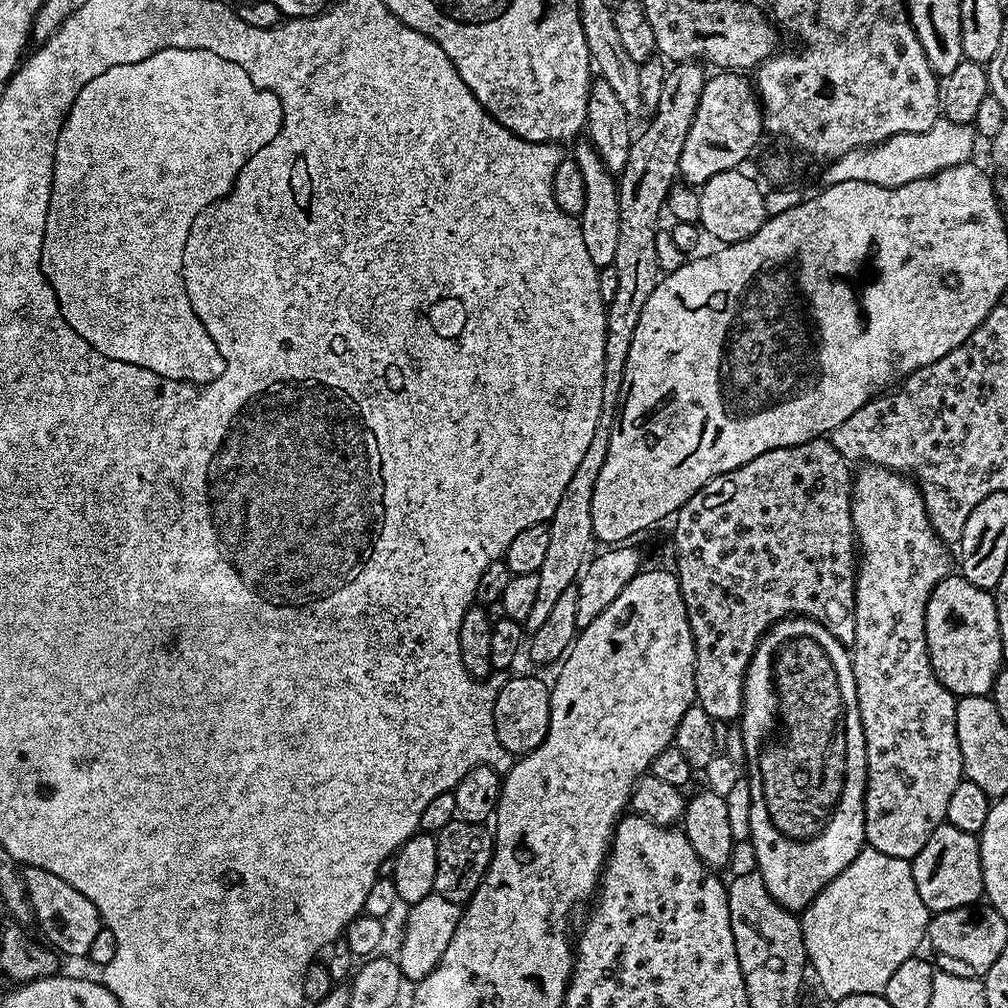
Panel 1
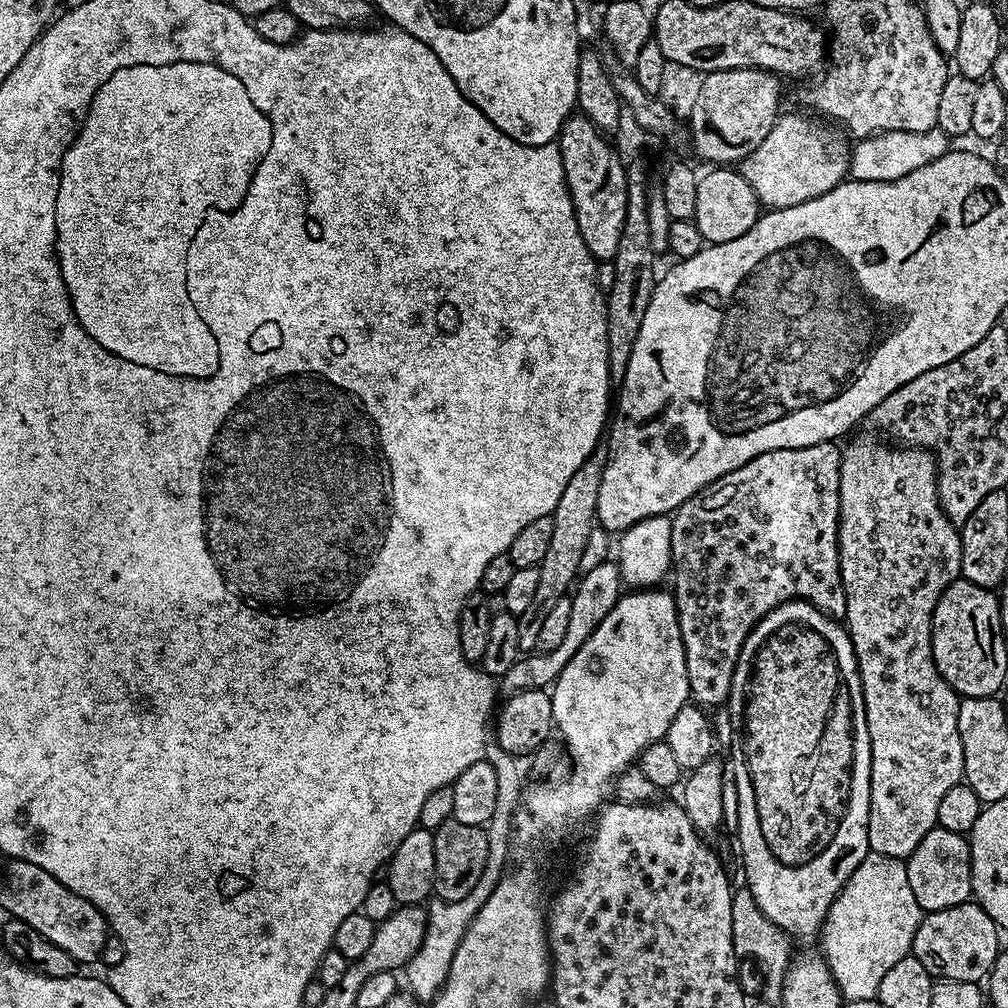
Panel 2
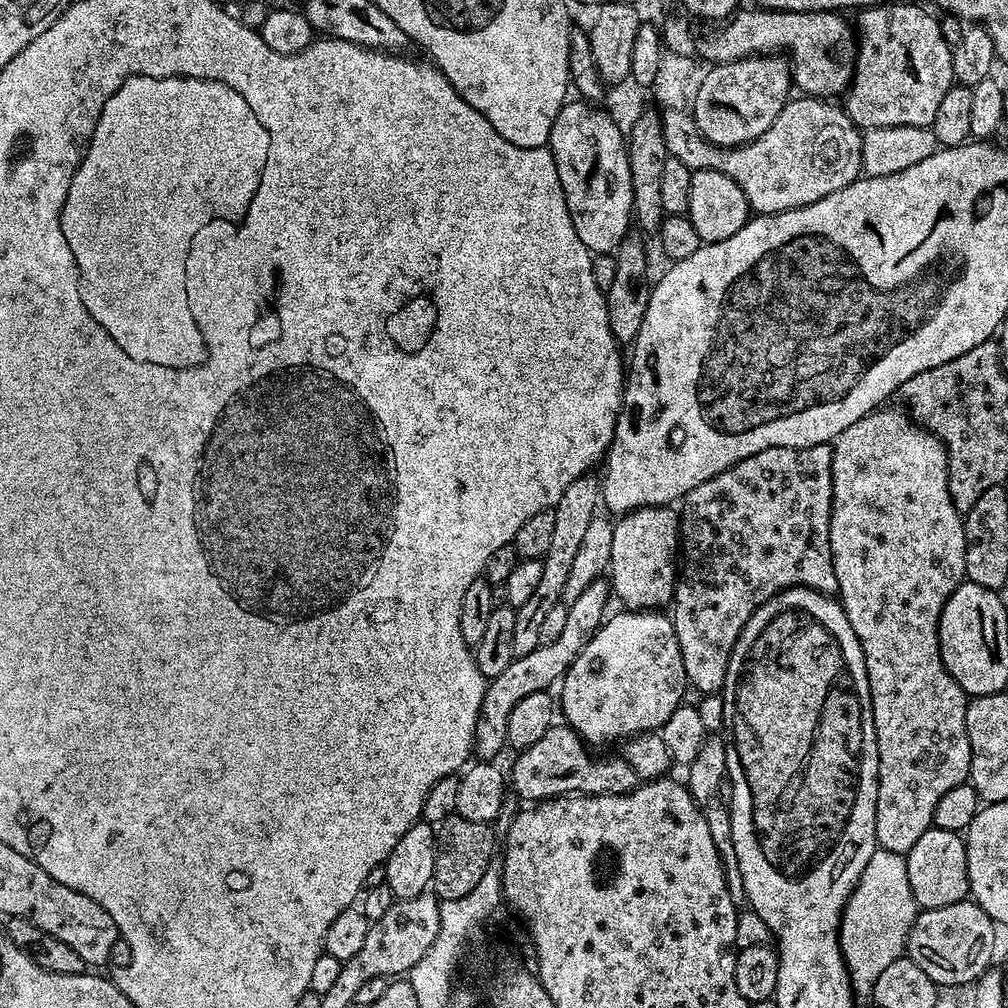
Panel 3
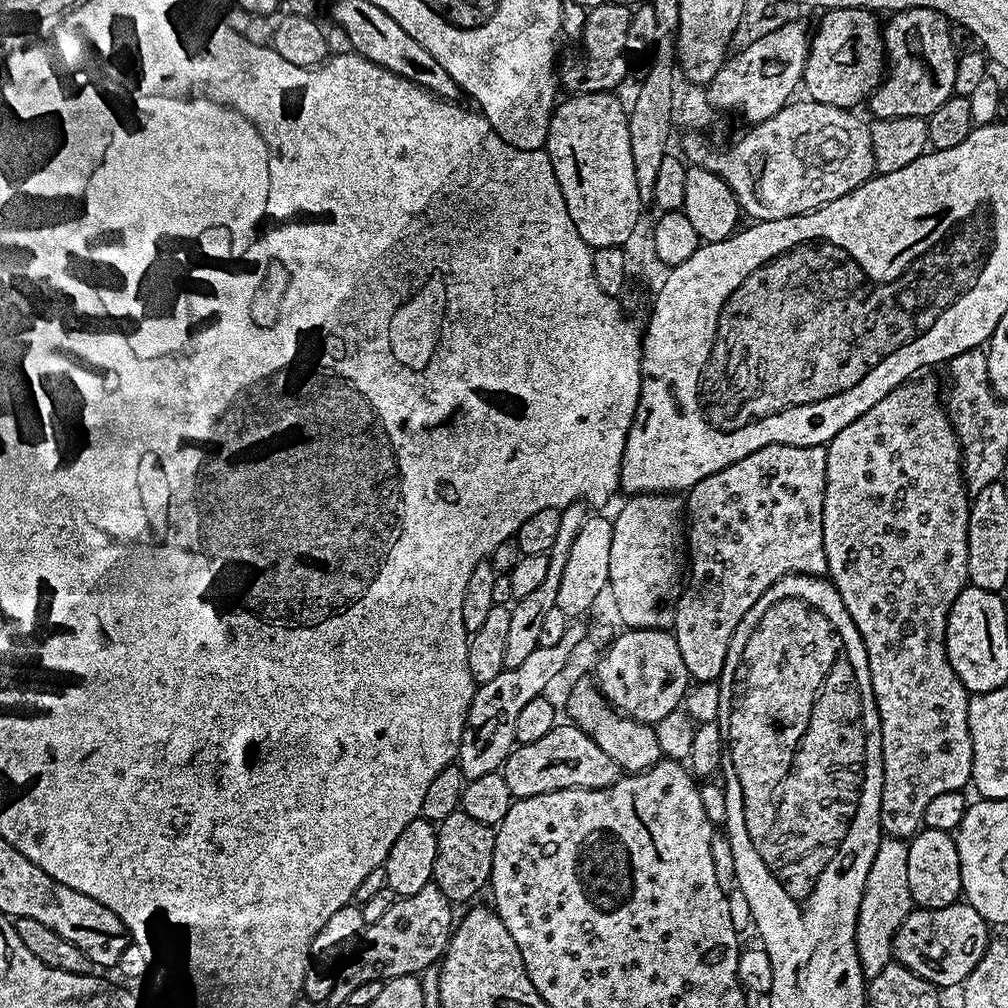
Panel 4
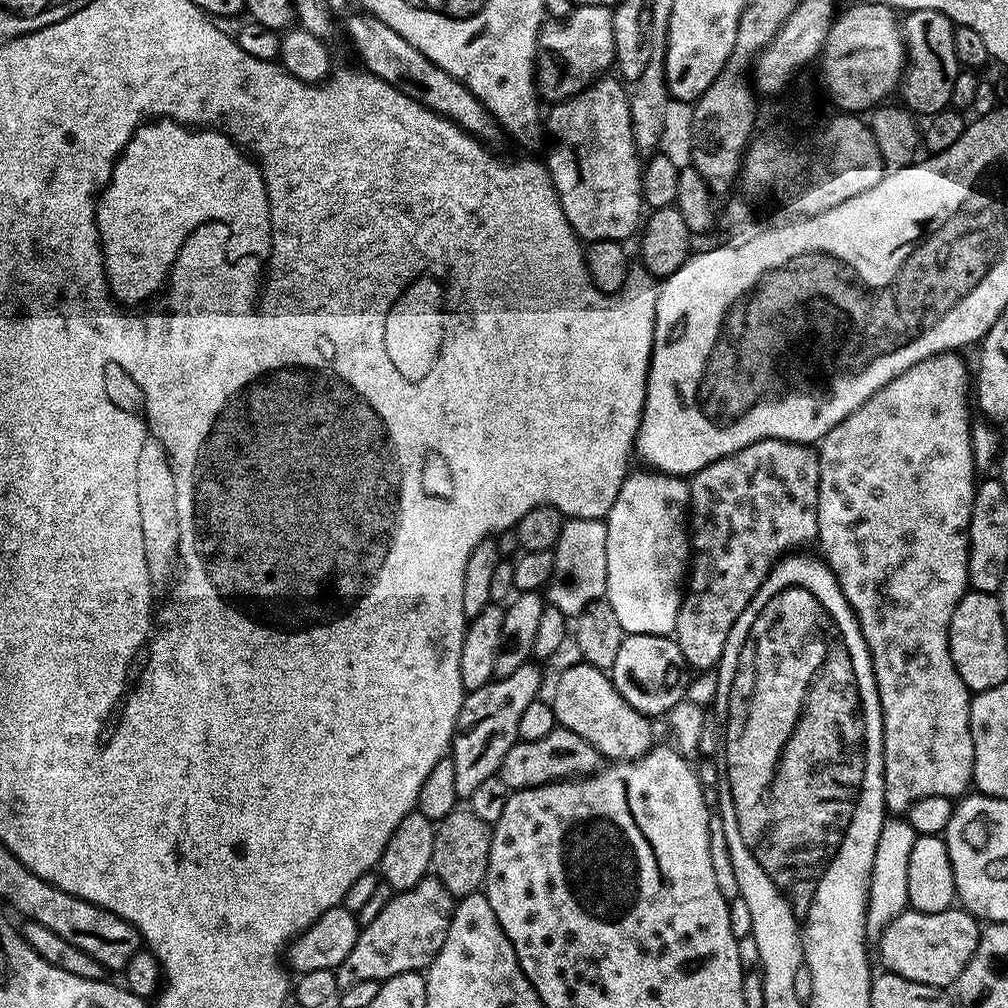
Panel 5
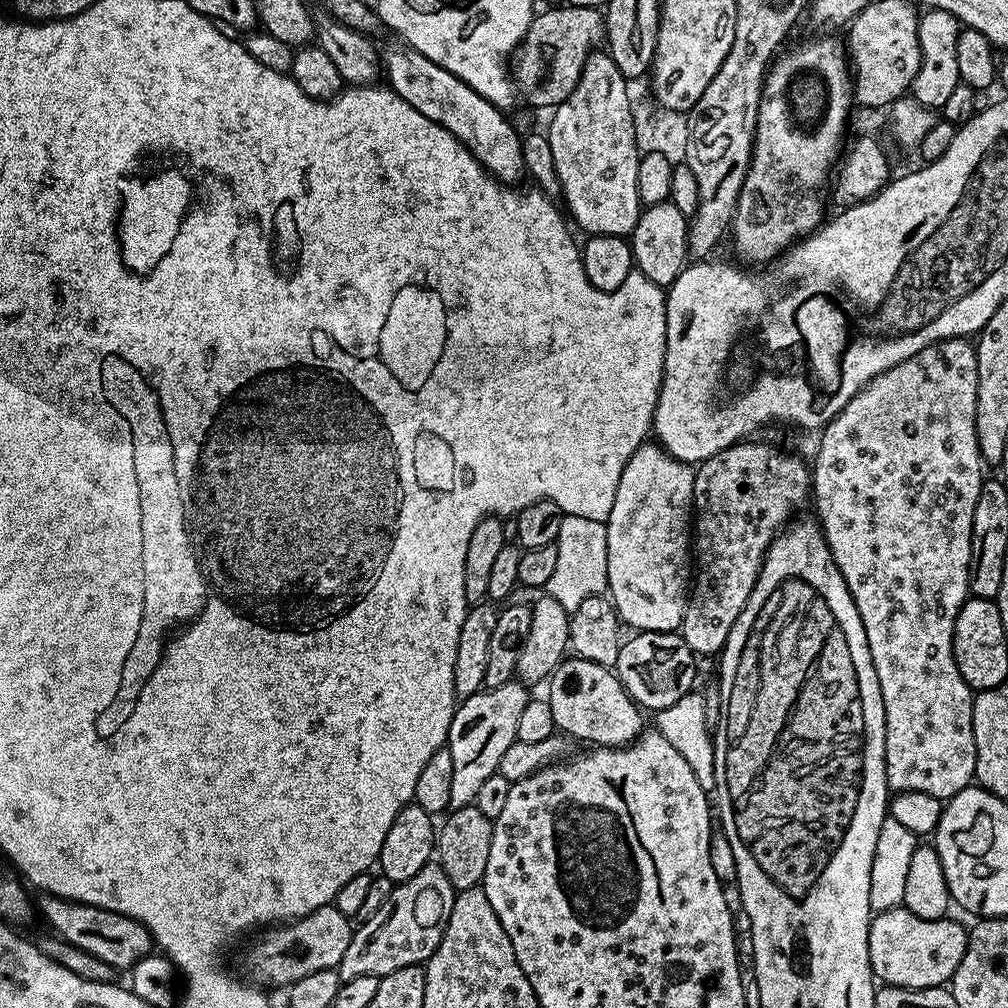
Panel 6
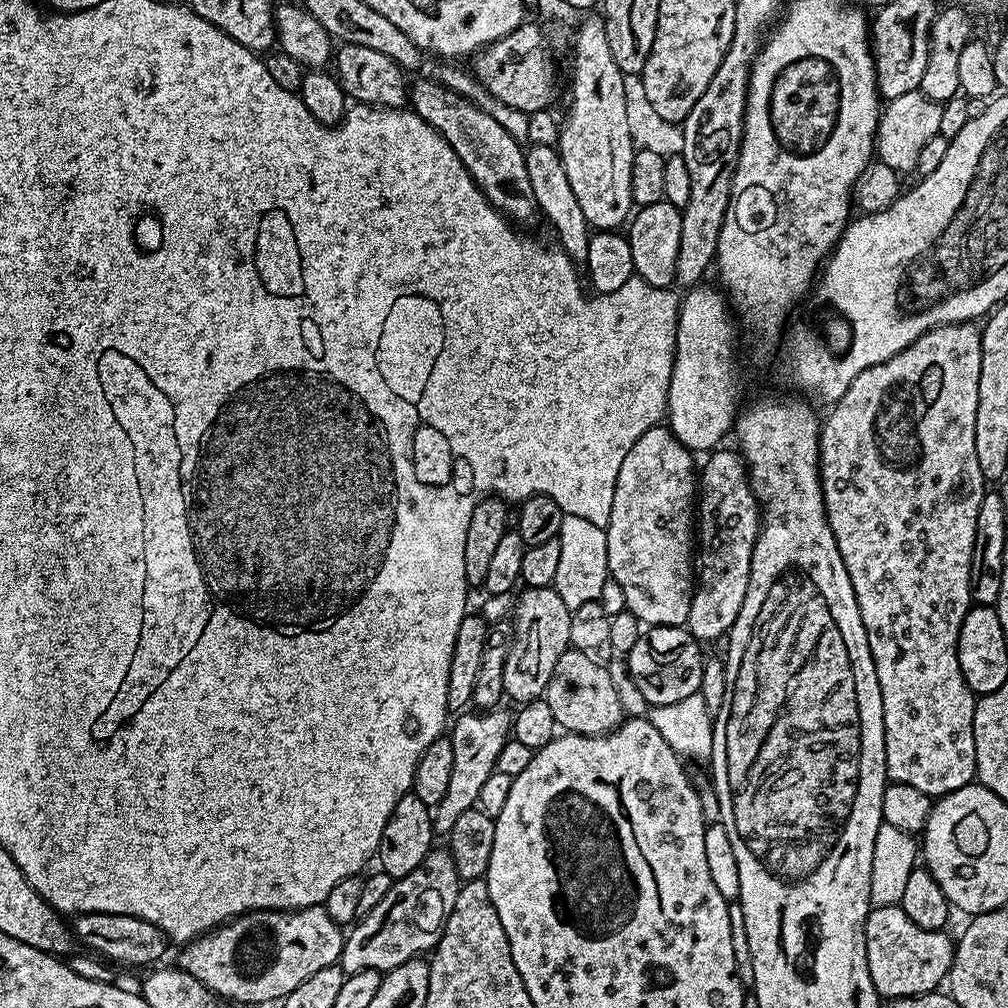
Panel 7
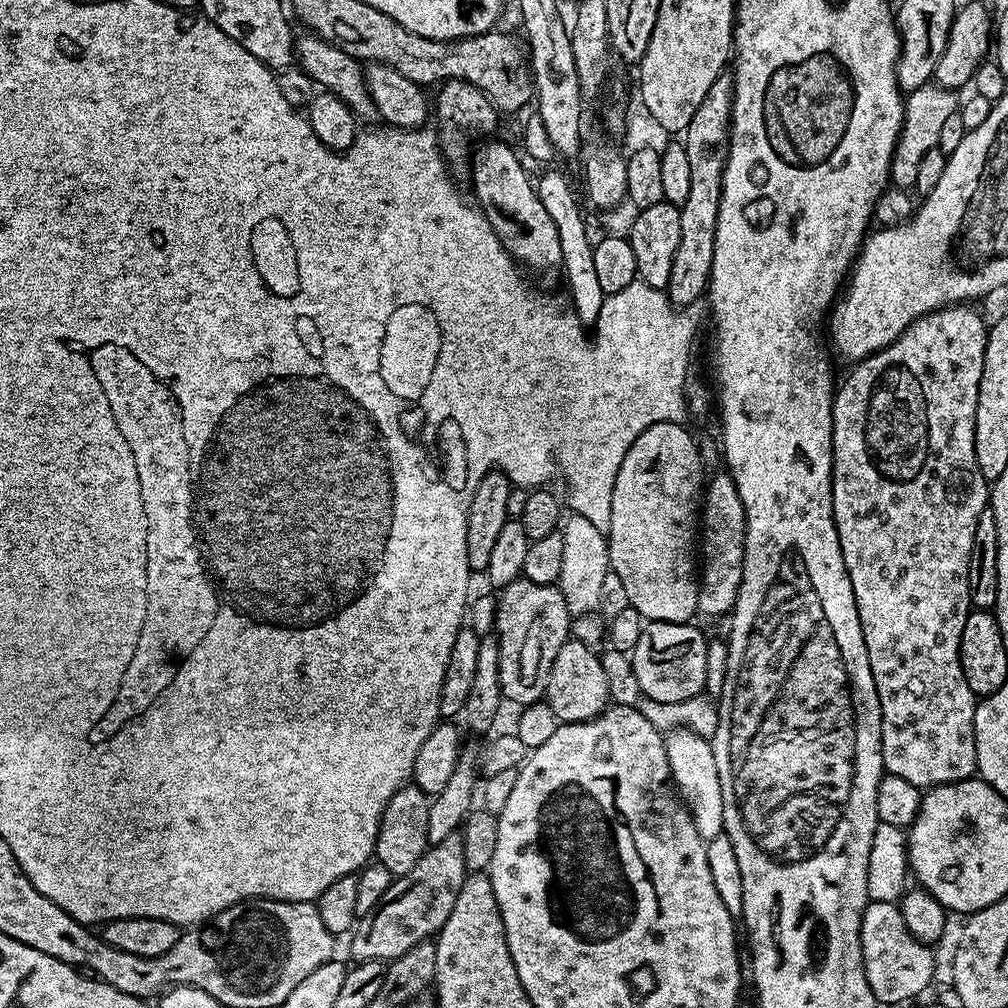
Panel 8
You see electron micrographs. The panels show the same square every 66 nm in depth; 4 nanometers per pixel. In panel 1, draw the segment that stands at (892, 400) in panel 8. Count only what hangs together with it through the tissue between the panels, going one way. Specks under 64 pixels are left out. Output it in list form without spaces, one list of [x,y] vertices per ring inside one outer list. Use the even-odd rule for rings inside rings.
[[[877,464],[861,467],[861,472],[855,473],[852,482],[852,525],[856,531],[858,559],[856,561],[856,601],[854,602],[854,642],[850,646],[852,669],[854,670],[854,686],[858,694],[858,714],[862,722],[862,734],[866,738],[866,786],[864,787],[864,839],[867,847],[882,850],[882,854],[890,854],[894,858],[902,858],[911,862],[918,850],[930,842],[930,834],[938,825],[946,821],[946,806],[950,803],[950,794],[954,794],[954,786],[958,786],[964,775],[962,766],[962,750],[958,750],[956,737],[956,701],[942,682],[934,674],[930,666],[930,654],[926,646],[926,606],[930,602],[930,594],[938,582],[950,575],[954,568],[954,556],[950,553],[949,545],[940,539],[934,530],[930,518],[926,514],[924,499],[920,488],[911,475],[895,472],[889,468],[879,468]]]

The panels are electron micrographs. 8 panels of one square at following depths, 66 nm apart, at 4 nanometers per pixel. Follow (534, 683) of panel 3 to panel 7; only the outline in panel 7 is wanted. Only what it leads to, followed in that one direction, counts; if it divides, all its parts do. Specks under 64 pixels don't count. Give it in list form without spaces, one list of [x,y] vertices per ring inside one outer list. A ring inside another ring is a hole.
[[[468,710],[455,717],[450,728],[454,746],[454,770],[450,770],[450,783],[442,802],[434,806],[432,827],[437,833],[447,834],[466,810],[477,807],[482,785],[496,771],[496,759],[502,746],[510,739],[513,717],[501,710]]]

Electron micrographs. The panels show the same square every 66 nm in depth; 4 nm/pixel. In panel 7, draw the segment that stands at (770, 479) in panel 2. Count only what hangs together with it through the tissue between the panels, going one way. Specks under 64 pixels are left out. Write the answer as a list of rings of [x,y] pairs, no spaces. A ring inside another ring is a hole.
[[[723,448],[713,451],[698,472],[698,567],[686,627],[701,642],[719,636],[721,639],[731,632],[746,598],[750,558],[762,523],[762,509],[752,493],[748,470],[739,451]]]

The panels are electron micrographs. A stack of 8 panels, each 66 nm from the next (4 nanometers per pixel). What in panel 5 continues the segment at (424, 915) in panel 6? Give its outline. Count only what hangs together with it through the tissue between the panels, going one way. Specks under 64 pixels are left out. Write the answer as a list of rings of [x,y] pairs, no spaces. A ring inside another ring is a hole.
[[[431,874],[412,888],[396,892],[392,900],[382,906],[382,914],[378,914],[374,922],[361,927],[358,942],[354,942],[354,950],[350,950],[340,967],[335,969],[337,989],[354,986],[354,982],[383,982],[394,974],[427,969],[438,954],[442,942],[446,942],[446,930],[450,926],[453,907],[454,897]]]

